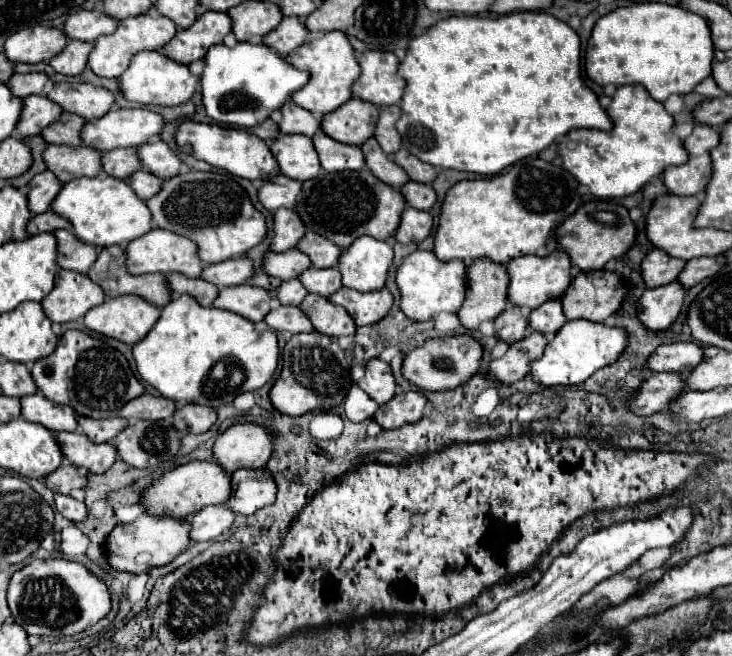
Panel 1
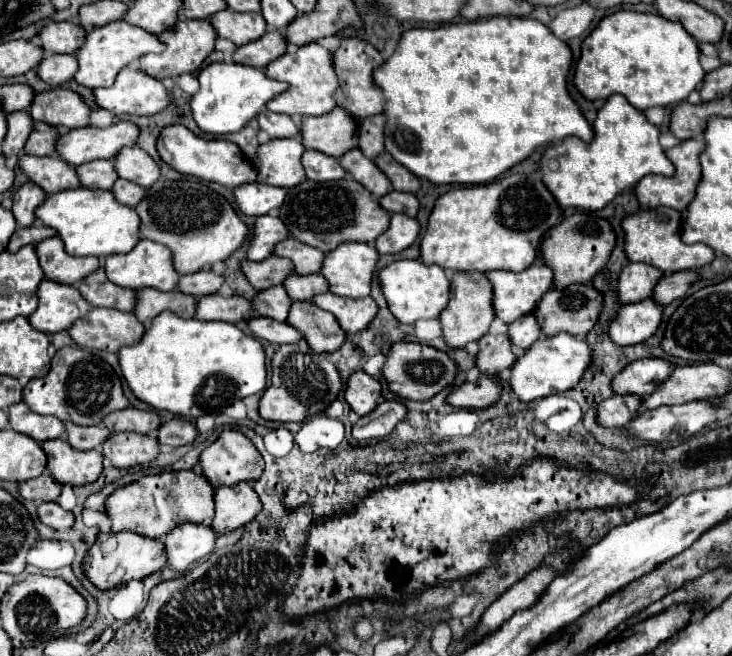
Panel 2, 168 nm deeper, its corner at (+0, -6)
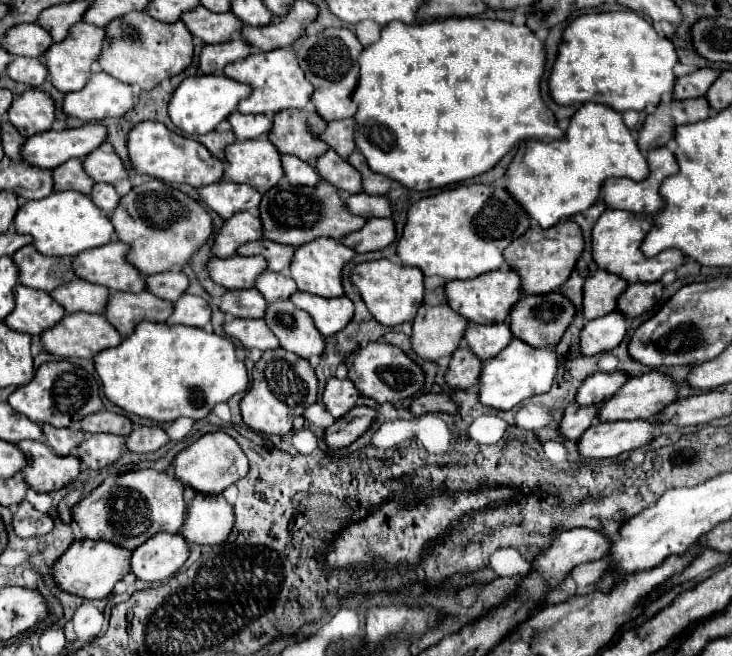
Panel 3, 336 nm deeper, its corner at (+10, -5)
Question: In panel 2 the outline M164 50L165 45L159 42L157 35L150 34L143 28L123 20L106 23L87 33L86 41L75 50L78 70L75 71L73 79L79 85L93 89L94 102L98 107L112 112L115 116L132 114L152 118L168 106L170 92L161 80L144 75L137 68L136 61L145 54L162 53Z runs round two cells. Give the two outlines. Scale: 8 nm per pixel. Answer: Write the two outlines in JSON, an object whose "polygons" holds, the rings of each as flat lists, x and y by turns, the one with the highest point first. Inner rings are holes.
{"polygons":[[[123,20,106,23,87,33,86,41,78,47,78,50,75,50,74,57,78,62,78,70,75,71,73,79,86,88,107,87,113,84,120,70,136,64,141,56,162,53,164,50,165,45,159,42,157,35,150,34,143,28,128,24]],[[131,64,118,72,112,85,93,89,94,102,98,107,112,112,115,116,132,114,134,116,153,117,170,103,170,92,161,80,144,75,136,64]]]}

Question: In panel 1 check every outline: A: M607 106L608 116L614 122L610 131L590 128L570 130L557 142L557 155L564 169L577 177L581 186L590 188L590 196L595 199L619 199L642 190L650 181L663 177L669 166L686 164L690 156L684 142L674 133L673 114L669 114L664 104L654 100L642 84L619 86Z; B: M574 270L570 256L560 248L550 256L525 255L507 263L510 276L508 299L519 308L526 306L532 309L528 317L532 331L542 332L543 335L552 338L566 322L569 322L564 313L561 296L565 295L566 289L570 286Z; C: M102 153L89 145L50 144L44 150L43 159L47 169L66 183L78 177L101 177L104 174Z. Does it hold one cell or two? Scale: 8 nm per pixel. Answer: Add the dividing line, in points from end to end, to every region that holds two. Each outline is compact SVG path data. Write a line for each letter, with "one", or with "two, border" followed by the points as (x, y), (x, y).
A: one
B: two, border (560, 299), (549, 299), (532, 309)
C: one

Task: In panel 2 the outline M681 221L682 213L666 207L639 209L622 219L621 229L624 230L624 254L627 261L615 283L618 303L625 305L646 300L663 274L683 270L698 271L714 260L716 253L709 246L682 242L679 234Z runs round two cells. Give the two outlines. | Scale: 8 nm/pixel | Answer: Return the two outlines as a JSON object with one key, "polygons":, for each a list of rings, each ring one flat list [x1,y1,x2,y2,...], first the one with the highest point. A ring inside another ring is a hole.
{"polygons":[[[658,207,657,209,638,210,622,219,624,230,624,254,627,263,643,263,663,274,671,274,683,270,698,271,702,266,710,264,716,253,701,243,684,244,680,239,682,213,677,210]],[[625,263,615,283,615,295,621,305,634,304,650,297,663,273,643,263]]]}

